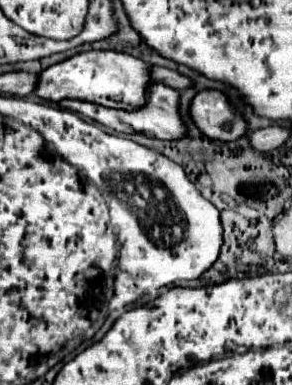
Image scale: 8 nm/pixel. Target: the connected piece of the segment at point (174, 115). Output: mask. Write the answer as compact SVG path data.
M152 83L148 87L148 95L146 95L146 103L144 107L138 107L134 111L124 111L124 109L110 109L110 107L102 107L96 103L88 103L88 101L80 101L80 99L62 99L58 103L62 109L68 109L72 113L80 113L92 121L98 121L100 125L114 129L118 133L142 133L146 137L156 137L156 139L180 139L182 135L186 135L186 127L180 119L178 113L178 91L172 87L166 87L162 83Z

